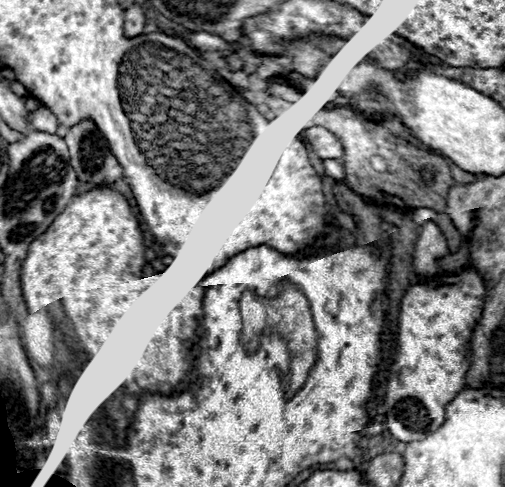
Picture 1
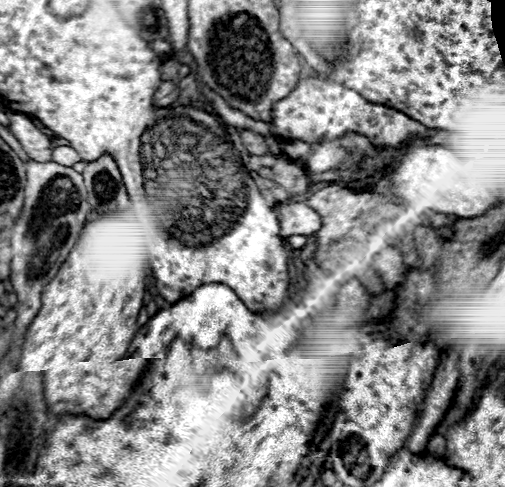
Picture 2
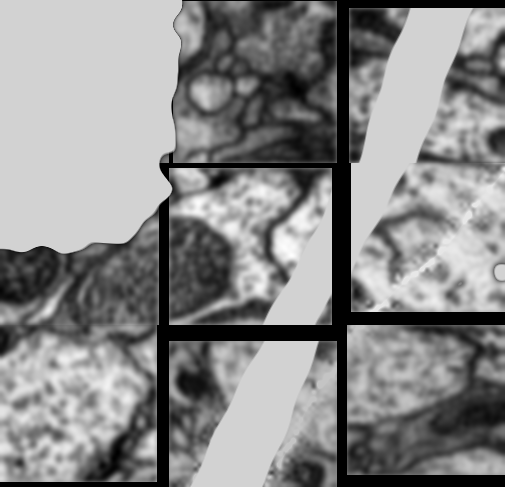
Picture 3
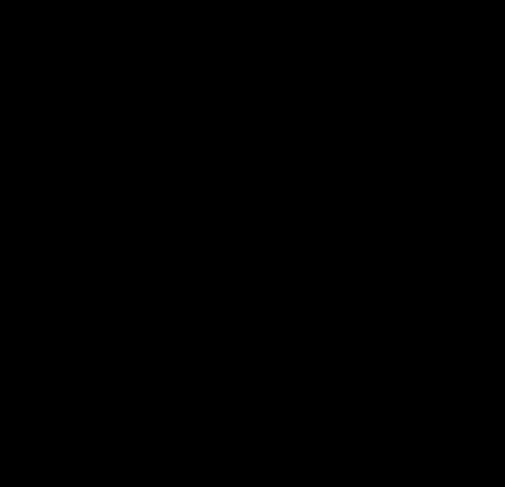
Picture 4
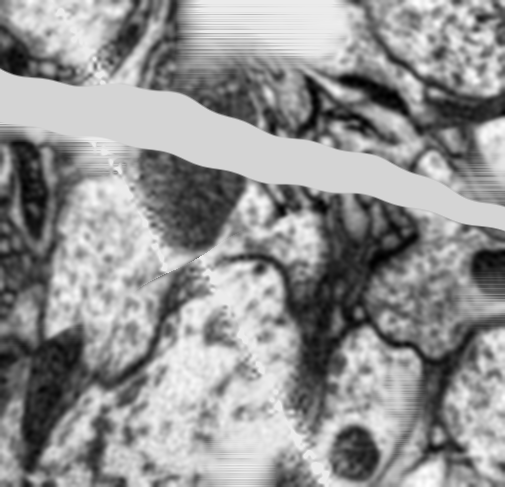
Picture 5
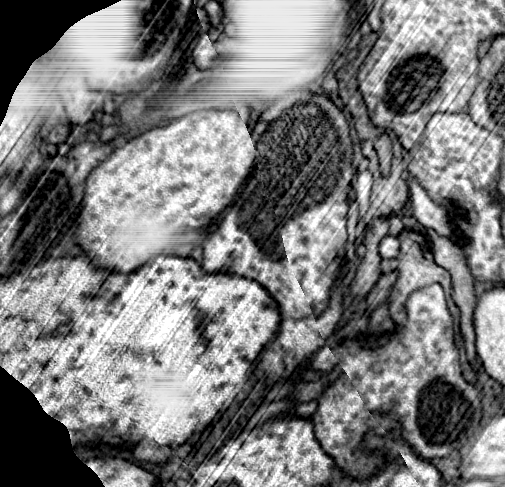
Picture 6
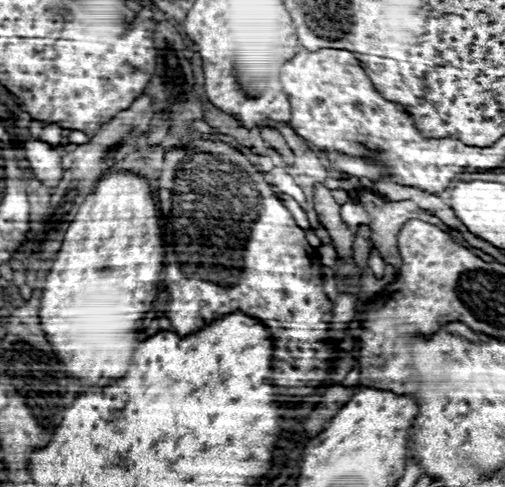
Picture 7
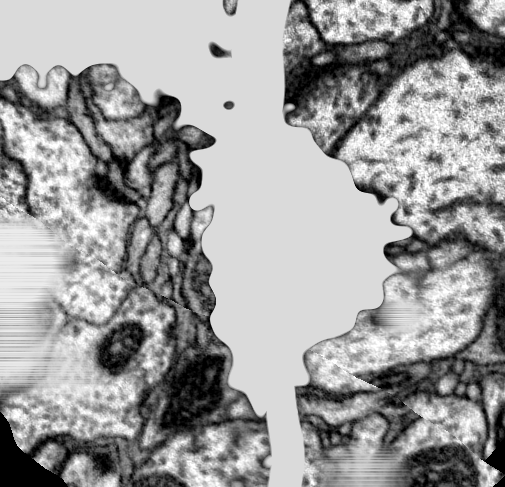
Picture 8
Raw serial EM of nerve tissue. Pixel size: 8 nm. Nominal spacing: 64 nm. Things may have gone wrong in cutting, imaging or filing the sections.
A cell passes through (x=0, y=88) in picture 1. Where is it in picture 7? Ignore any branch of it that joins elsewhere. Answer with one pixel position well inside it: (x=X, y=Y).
(x=44, y=160)

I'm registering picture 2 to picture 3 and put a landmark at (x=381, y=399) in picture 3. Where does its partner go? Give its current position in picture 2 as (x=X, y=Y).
(x=53, y=329)

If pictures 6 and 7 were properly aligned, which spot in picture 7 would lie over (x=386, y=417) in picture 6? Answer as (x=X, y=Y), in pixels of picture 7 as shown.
(x=448, y=338)

